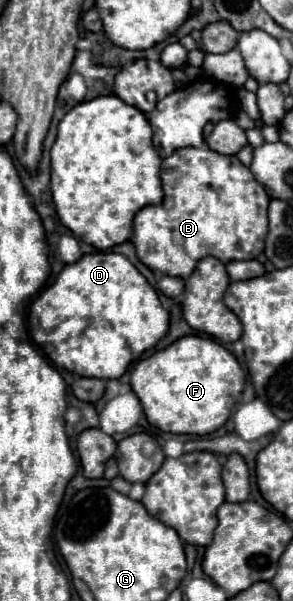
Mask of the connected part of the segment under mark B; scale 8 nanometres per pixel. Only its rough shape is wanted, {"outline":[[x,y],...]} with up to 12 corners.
{"outline":[[180,148],[134,216],[142,264],[258,258],[268,194],[236,158]]}

